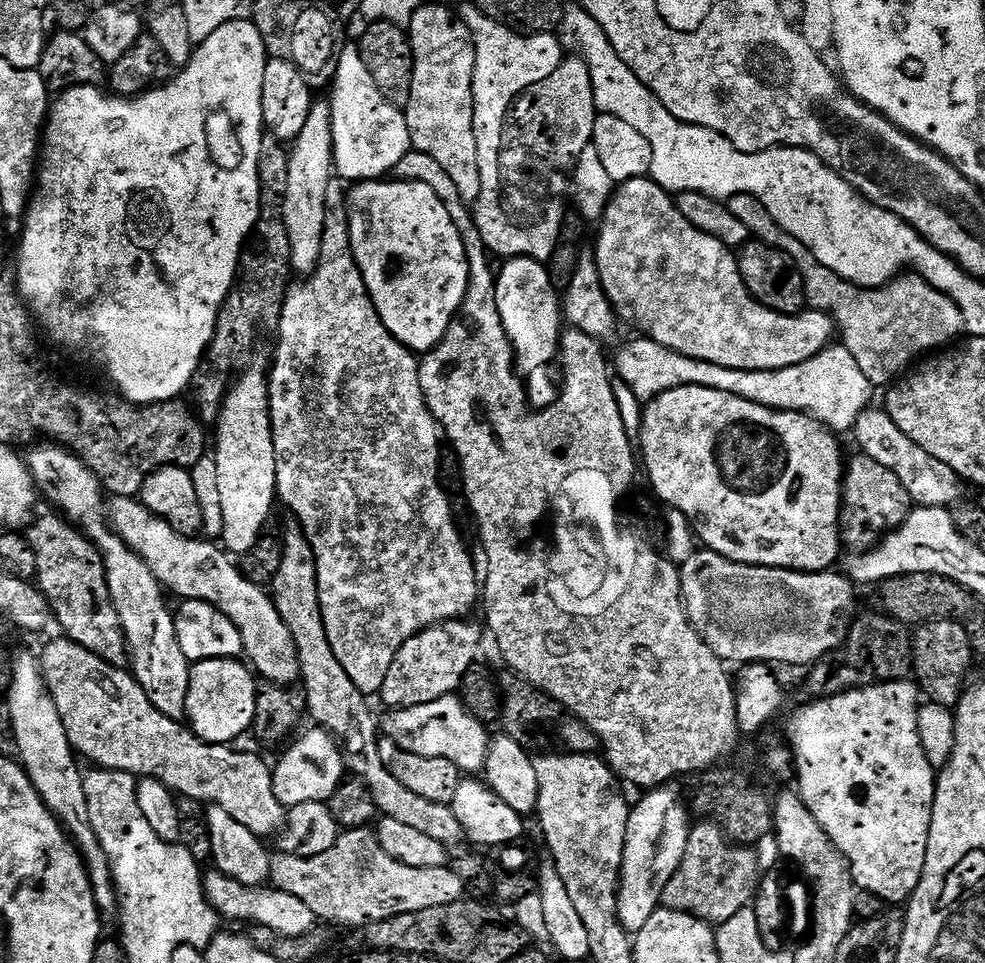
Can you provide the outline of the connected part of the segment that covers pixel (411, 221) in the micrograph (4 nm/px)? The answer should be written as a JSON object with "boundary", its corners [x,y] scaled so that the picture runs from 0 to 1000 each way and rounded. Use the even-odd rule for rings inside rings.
{"boundary":[[[387,185],[368,187],[356,194],[351,211],[357,263],[374,307],[384,322],[384,330],[388,330],[388,339],[392,339],[408,359],[423,368],[434,368],[449,355],[471,318],[477,276],[469,243],[465,235],[461,235],[461,226],[457,226],[457,218],[453,218],[449,206],[428,189]]]}

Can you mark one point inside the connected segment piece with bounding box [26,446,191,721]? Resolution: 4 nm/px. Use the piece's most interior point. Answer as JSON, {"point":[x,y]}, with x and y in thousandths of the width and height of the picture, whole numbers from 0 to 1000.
{"point":[160,690]}

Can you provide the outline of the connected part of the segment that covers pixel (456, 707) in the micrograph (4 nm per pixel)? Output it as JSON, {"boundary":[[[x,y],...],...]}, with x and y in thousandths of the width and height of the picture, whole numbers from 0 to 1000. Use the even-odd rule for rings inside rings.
{"boundary":[[[466,722],[450,723],[436,731],[408,735],[399,738],[398,744],[389,745],[388,760],[408,779],[424,783],[428,787],[453,787],[471,804],[490,803],[495,786],[497,760],[473,737]]]}

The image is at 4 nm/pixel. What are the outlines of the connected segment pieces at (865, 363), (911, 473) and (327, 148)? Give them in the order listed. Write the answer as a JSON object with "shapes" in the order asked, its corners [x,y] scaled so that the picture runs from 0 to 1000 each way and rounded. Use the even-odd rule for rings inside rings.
{"shapes":[[[[754,199],[738,209],[738,214],[741,222],[745,222],[745,226],[749,226],[749,231],[753,231],[753,235],[757,235],[760,243],[771,252],[780,253],[784,258],[796,259],[796,263],[808,273],[816,290],[816,309],[819,319],[823,323],[838,324],[840,328],[845,329],[845,335],[852,352],[853,349],[857,352],[854,353],[855,359],[863,363],[863,368],[867,368],[867,376],[875,380],[875,388],[884,390],[886,396],[907,394],[905,390],[910,386],[909,378],[914,373],[922,374],[926,370],[926,353],[930,357],[938,353],[939,363],[942,364],[942,368],[946,368],[965,358],[972,352],[970,349],[979,345],[979,331],[971,315],[960,305],[948,301],[948,297],[944,297],[936,288],[929,285],[918,285],[895,299],[873,299],[870,295],[865,295],[862,291],[857,291],[851,285],[847,285],[847,280],[835,276],[835,272],[830,272],[830,268],[826,268],[826,264],[822,264],[822,260],[814,255],[810,247],[794,240],[769,204],[758,204]]],[[[889,422],[882,423],[881,427],[869,435],[868,453],[876,472],[887,476],[887,480],[894,484],[899,484],[899,488],[905,488],[912,495],[912,501],[920,505],[920,513],[924,513],[927,524],[965,529],[976,522],[975,514],[978,513],[980,504],[975,493],[964,484],[960,484],[960,480],[948,476],[948,471],[940,471],[940,467],[936,467],[932,459],[924,459],[924,455],[920,455],[920,451],[916,451],[916,447],[908,442],[901,427],[893,425],[892,428]]],[[[322,103],[315,114],[315,123],[311,123],[311,131],[307,131],[307,139],[303,139],[303,143],[295,146],[292,160],[292,188],[288,202],[288,234],[290,235],[290,243],[294,243],[297,283],[316,285],[323,276],[323,268],[327,264],[327,239],[331,235],[331,201],[338,190],[337,174],[339,175],[337,109],[332,103]]]]}

